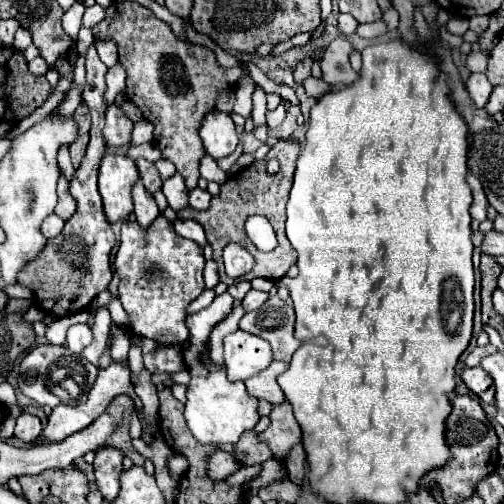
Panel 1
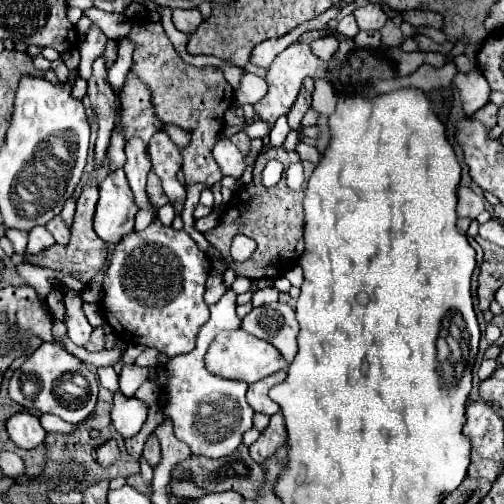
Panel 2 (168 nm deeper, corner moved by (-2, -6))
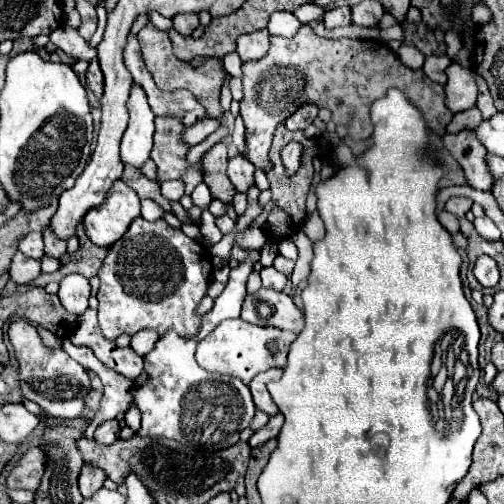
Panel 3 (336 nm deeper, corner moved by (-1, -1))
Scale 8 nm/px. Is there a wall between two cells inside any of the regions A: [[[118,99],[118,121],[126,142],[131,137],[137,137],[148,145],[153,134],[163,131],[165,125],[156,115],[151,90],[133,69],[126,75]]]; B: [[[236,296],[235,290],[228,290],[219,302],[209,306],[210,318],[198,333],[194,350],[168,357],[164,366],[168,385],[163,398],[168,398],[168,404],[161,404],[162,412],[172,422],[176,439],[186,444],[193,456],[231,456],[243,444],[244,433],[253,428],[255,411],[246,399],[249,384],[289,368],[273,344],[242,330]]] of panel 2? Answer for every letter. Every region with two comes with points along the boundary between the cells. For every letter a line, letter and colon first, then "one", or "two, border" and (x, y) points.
A: one
B: two, border (241, 327), (223, 329), (209, 343), (203, 363), (215, 375), (244, 381), (248, 385)

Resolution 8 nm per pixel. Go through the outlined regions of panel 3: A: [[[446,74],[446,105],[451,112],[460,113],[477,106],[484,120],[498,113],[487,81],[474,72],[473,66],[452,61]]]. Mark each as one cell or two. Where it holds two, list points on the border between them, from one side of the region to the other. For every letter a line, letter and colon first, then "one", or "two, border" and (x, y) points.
A: two, border (475, 73), (473, 75), (478, 89), (476, 105)

